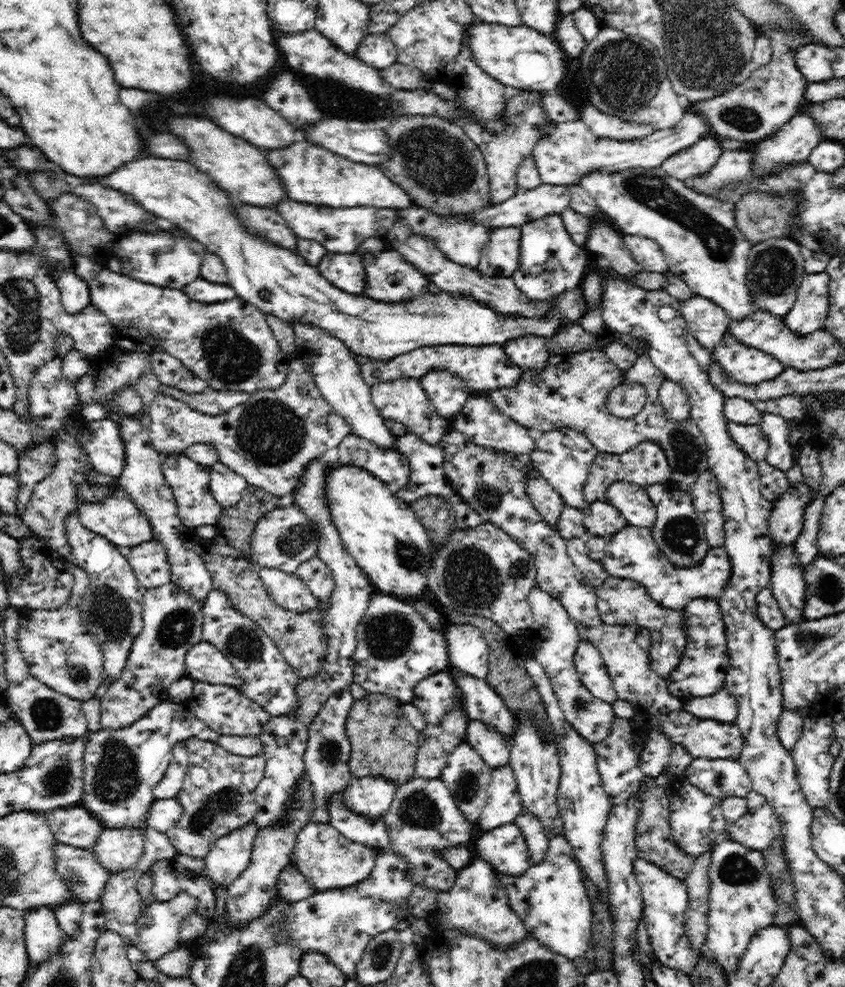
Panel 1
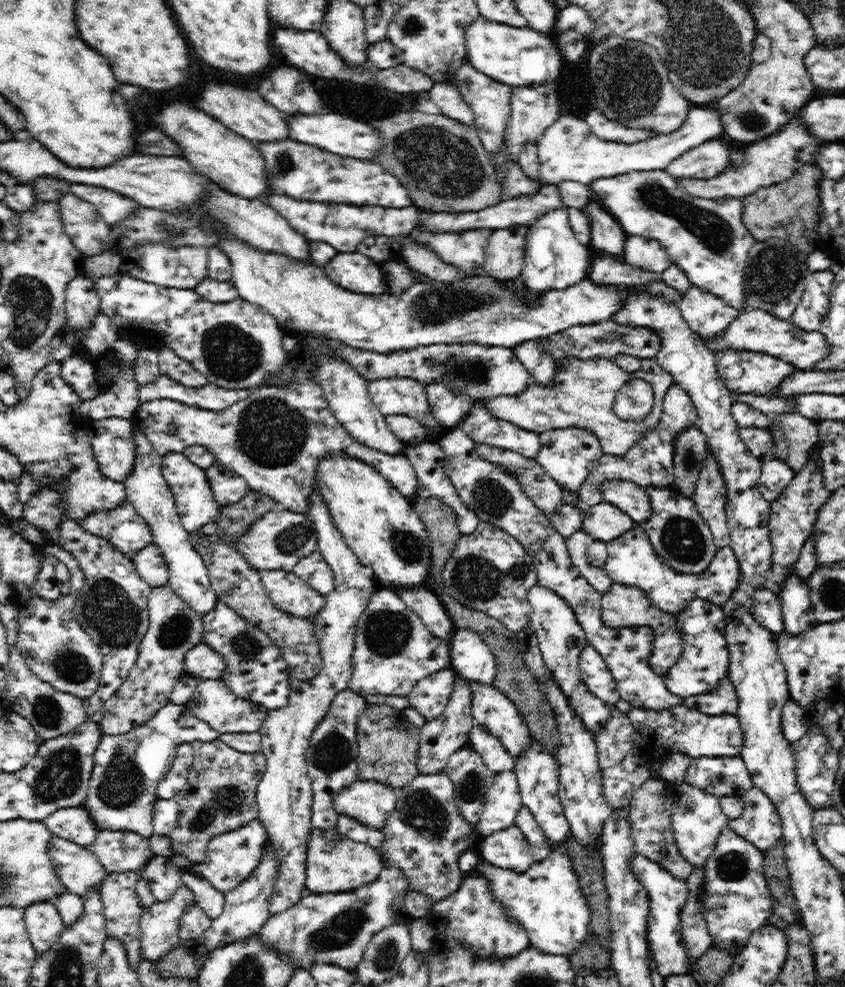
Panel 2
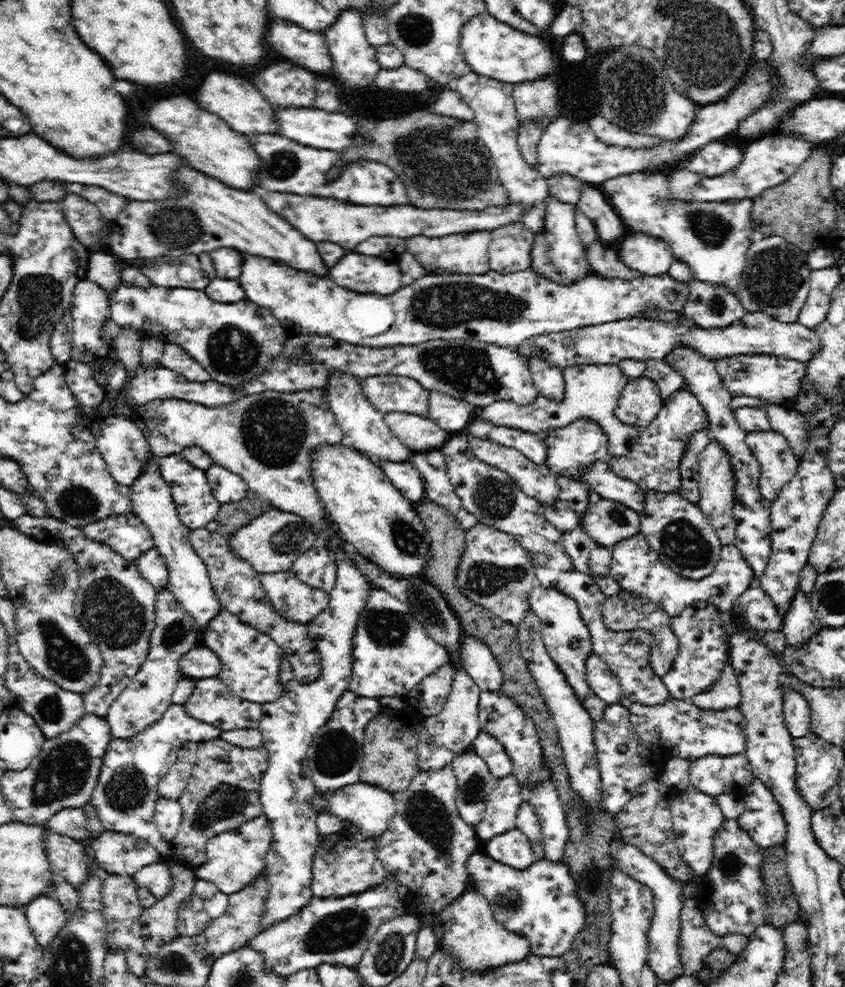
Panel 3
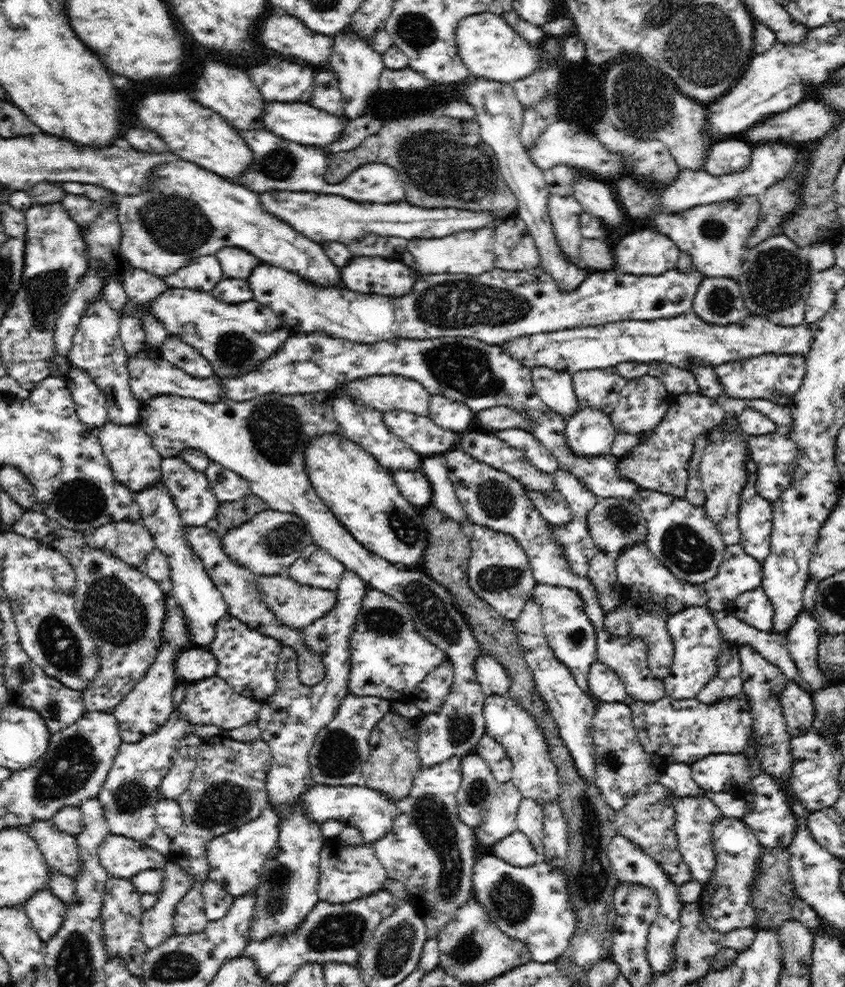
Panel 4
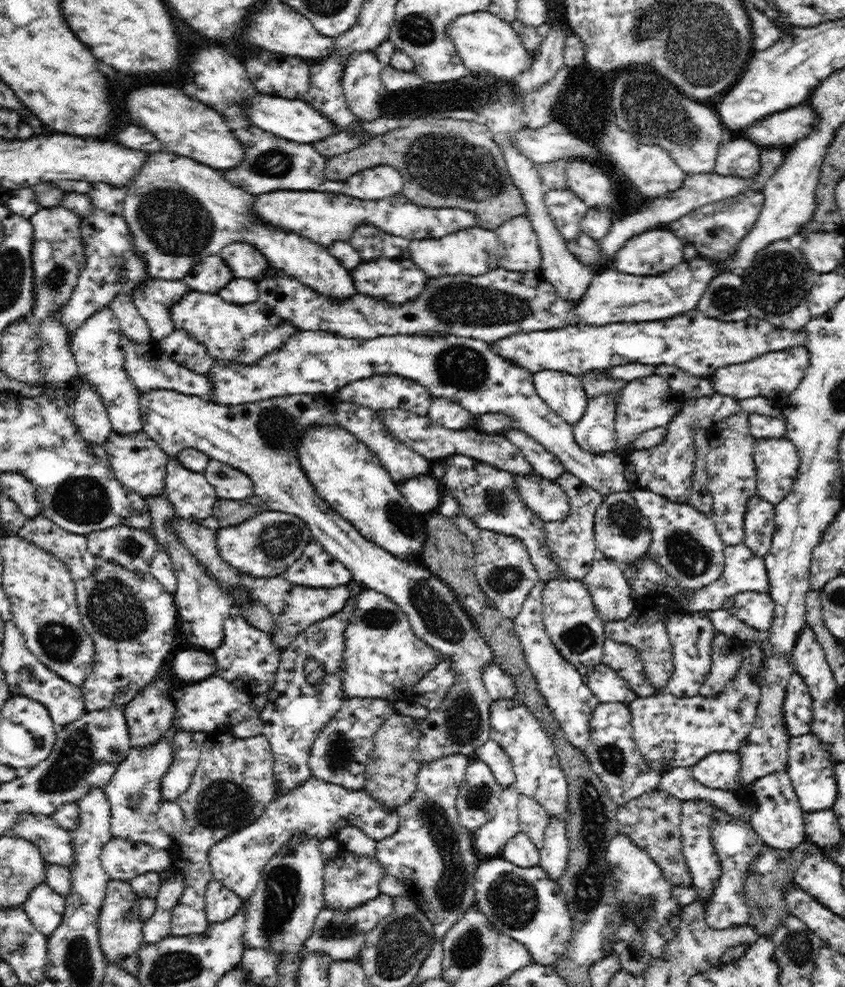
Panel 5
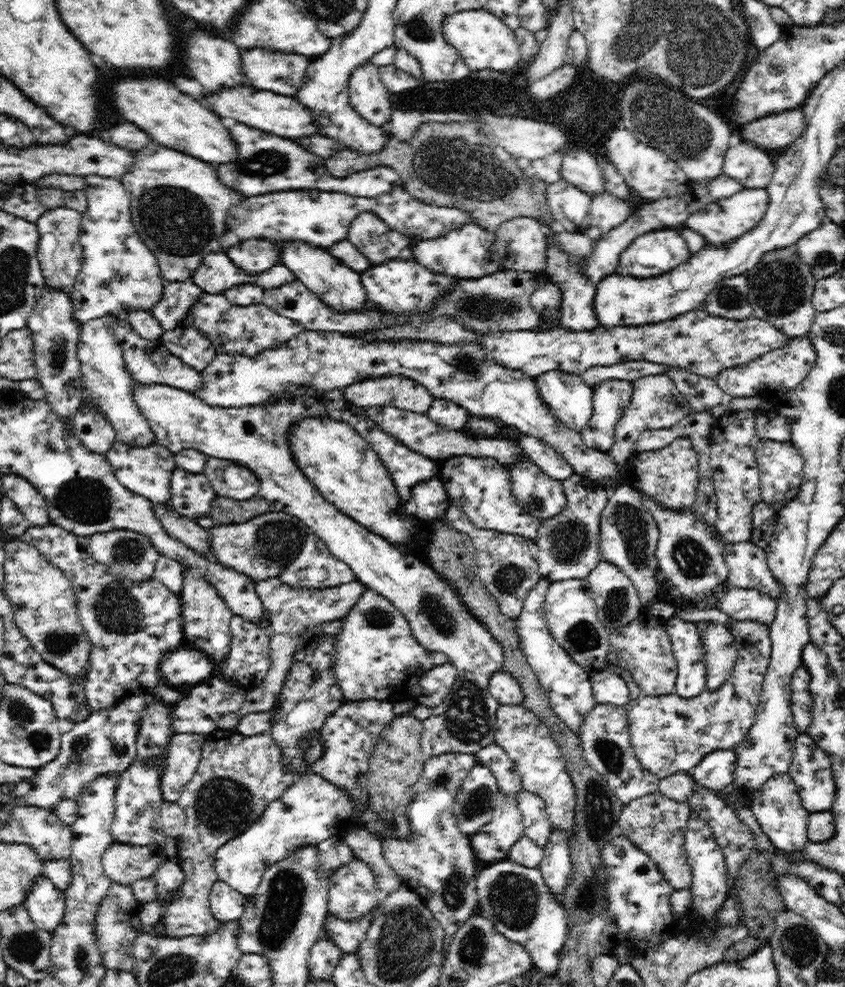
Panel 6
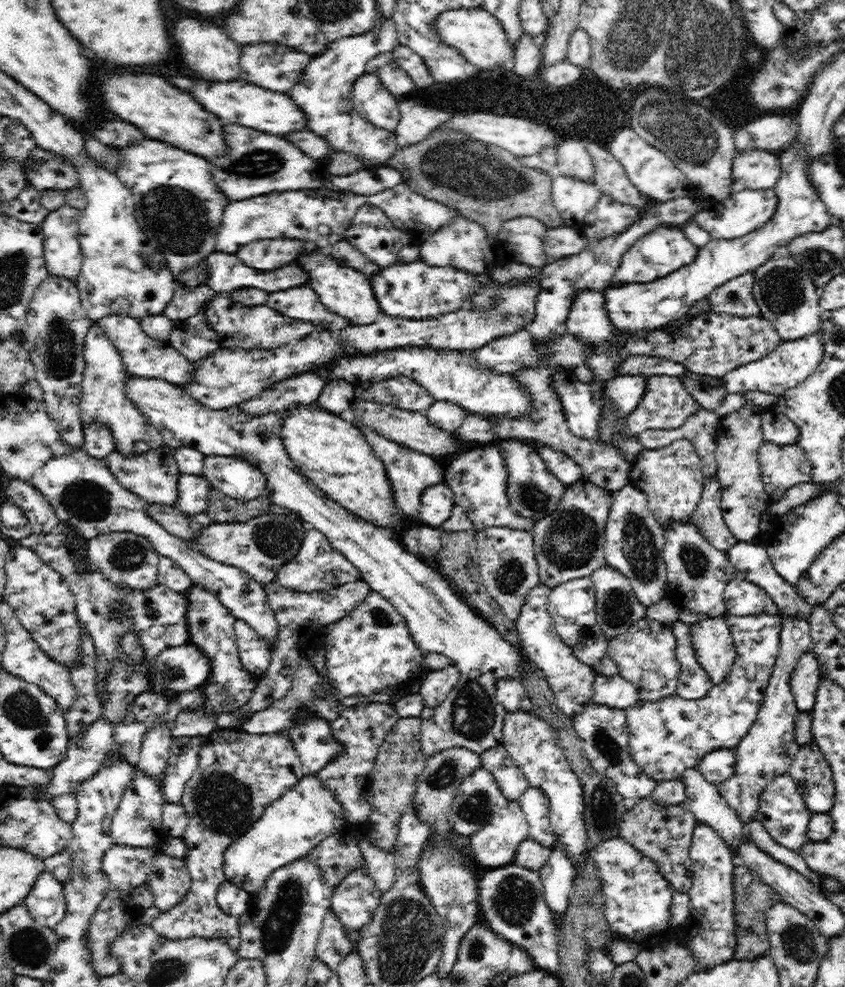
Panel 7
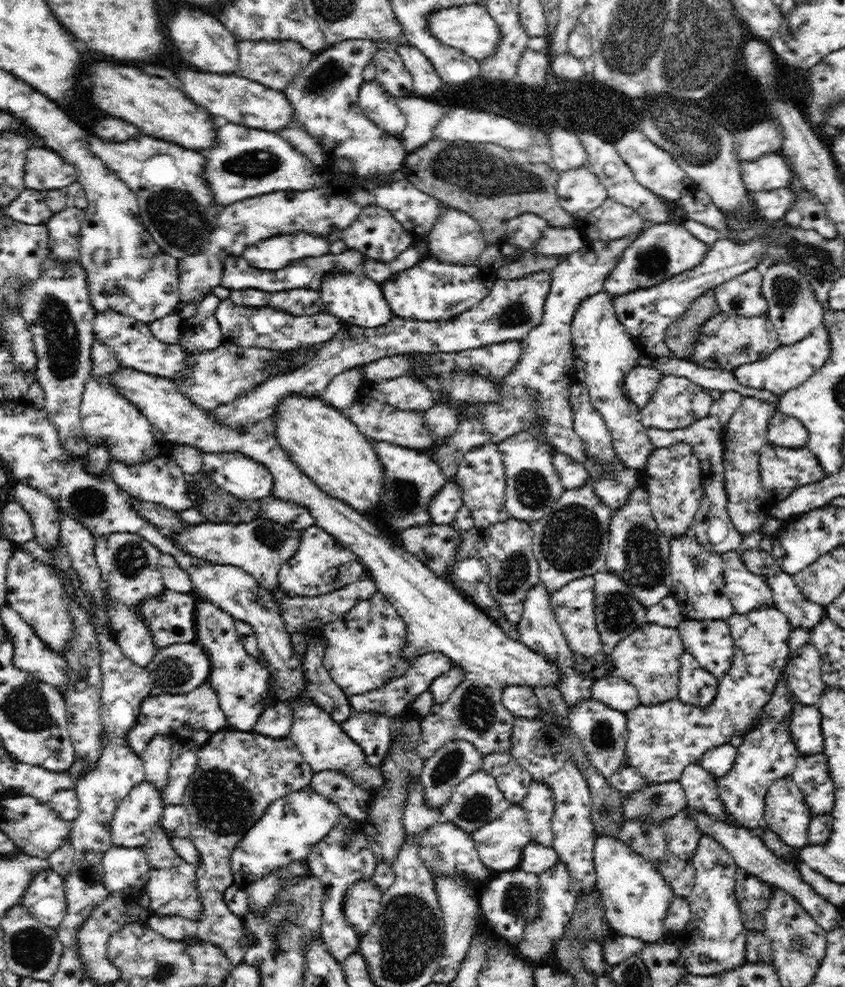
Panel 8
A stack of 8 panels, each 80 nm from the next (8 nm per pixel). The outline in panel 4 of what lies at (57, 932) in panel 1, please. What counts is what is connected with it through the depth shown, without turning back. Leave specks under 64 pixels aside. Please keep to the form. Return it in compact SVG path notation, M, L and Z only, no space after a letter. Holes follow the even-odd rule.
M46 888L34 892L21 907L29 917L32 929L46 942L62 927L67 905Z

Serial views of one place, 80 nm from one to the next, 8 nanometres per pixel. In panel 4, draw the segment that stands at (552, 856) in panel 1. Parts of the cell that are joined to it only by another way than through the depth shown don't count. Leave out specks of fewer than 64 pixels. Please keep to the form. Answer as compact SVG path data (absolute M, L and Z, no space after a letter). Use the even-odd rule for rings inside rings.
M488 854L476 860L473 871L474 896L497 928L526 944L532 960L562 962L572 936L579 934L577 915L562 870L543 860L526 868L514 867Z

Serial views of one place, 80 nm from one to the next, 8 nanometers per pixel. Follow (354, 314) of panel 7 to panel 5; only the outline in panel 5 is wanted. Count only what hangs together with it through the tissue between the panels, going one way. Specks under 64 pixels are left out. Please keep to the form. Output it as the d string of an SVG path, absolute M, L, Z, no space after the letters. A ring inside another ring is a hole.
M168 150L166 152L156 152L150 156L150 160L146 162L146 166L142 168L142 172L138 172L138 176L134 176L134 180L125 187L127 190L127 195L125 196L124 206L123 206L123 216L125 217L126 224L129 226L131 237L133 240L134 250L137 252L137 257L140 258L145 264L145 269L147 274L150 277L154 277L162 280L180 280L182 277L185 277L188 272L191 271L191 268L200 262L203 258L206 258L206 255L218 255L219 252L228 244L234 242L247 242L252 246L255 246L268 261L269 266L279 269L281 272L284 272L286 275L296 277L302 284L305 284L307 287L318 291L318 293L323 296L330 296L338 301L350 300L352 296L358 296L356 287L354 286L354 281L352 280L352 275L349 273L349 269L344 268L337 258L334 258L329 252L327 247L316 244L313 240L307 239L306 237L300 236L296 233L284 231L284 229L272 227L272 225L262 223L258 221L254 215L252 215L252 204L254 204L255 196L249 192L244 191L240 187L230 183L229 180L226 180L222 176L221 172L218 169L210 168L205 164L202 164L196 160L192 160L190 157L180 156L175 153L171 153Z

